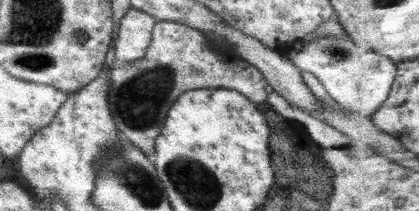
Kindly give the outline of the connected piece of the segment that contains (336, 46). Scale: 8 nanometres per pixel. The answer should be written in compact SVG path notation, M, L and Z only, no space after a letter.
M321 37L307 41L297 56L291 58L291 62L301 71L310 72L315 76L328 92L328 95L345 112L361 114L362 117L373 116L379 112L383 104L390 98L397 79L397 65L391 57L375 51L370 45L362 46L351 42L348 37Z

